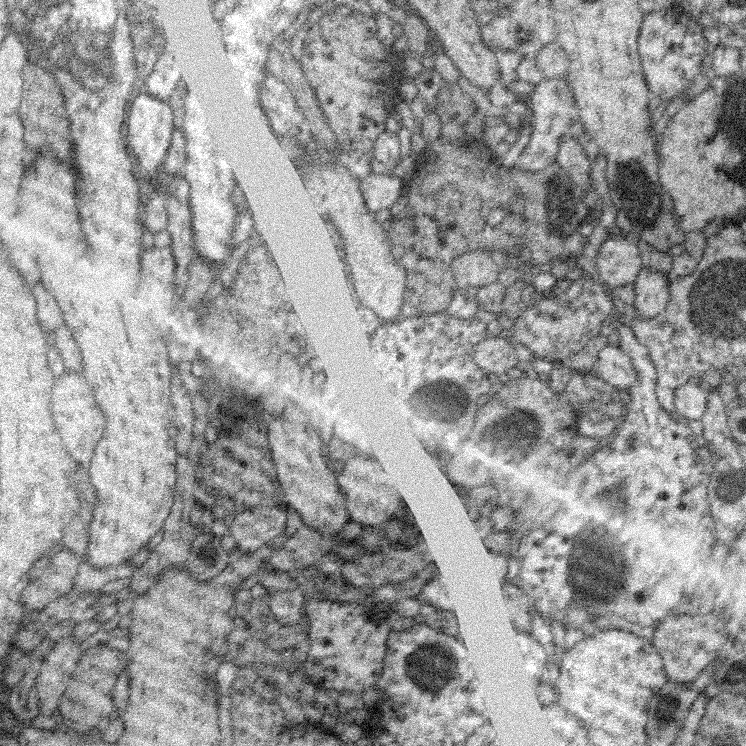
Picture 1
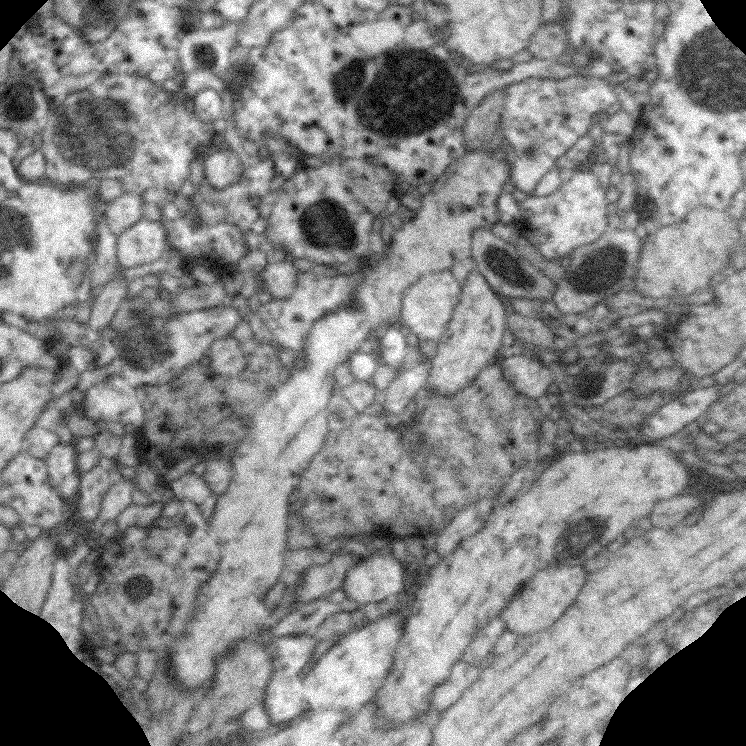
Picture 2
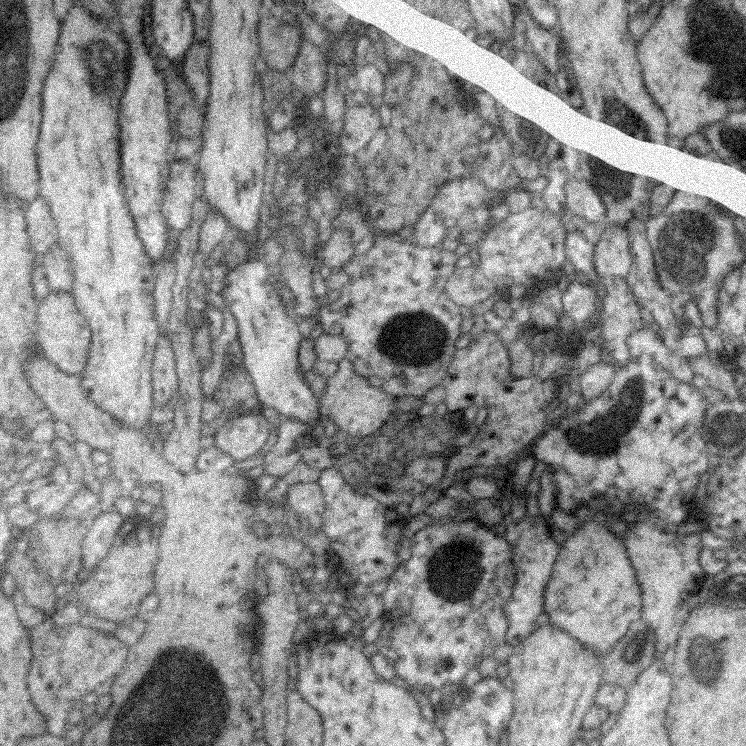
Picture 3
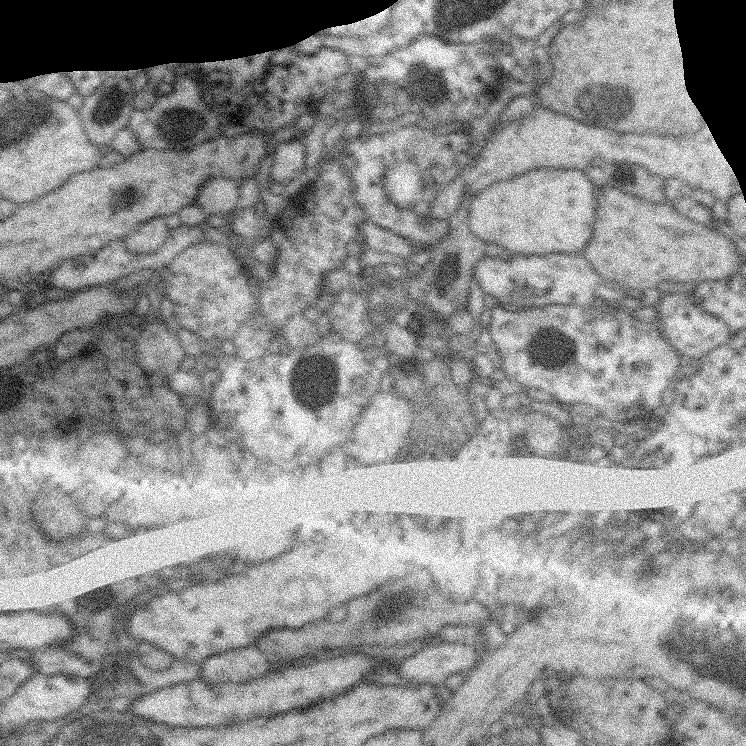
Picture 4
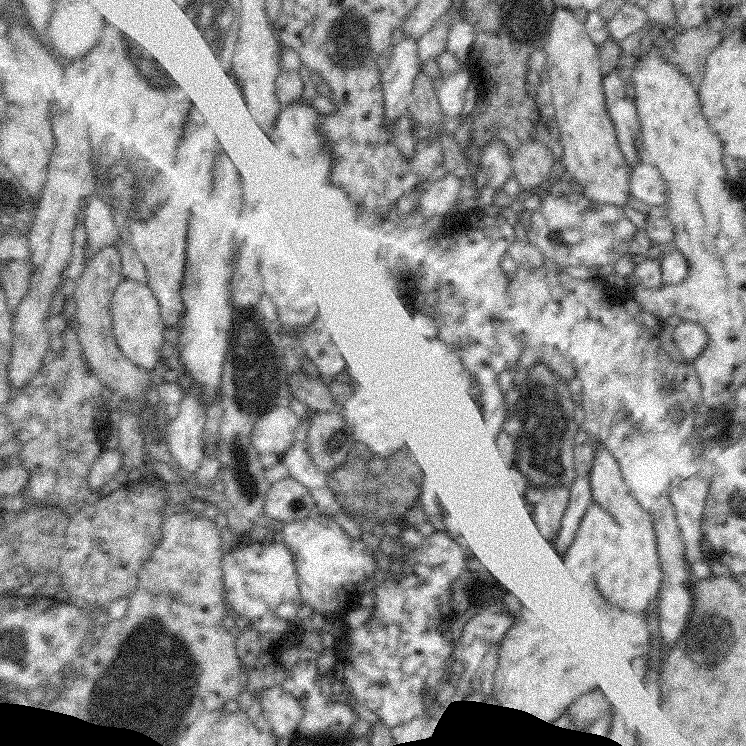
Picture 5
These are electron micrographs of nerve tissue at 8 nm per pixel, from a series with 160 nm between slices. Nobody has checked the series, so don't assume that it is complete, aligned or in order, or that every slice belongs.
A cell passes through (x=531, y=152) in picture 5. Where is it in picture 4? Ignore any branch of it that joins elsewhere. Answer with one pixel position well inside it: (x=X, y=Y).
(x=160, y=351)

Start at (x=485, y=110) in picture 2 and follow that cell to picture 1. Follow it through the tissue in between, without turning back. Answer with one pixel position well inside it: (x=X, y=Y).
(x=516, y=607)

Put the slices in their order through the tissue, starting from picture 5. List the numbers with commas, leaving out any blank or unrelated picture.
5, 4, 3, 1, 2

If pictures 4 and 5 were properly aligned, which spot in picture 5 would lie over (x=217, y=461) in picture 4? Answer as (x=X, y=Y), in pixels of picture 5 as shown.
(x=427, y=206)

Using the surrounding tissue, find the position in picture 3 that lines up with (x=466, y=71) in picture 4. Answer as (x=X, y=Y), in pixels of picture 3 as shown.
(x=739, y=511)

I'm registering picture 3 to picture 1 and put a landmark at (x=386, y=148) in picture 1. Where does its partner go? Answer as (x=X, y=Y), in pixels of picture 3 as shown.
(x=367, y=85)

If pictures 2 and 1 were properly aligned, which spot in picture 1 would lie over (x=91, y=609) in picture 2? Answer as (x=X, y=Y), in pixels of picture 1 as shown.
(x=374, y=20)

